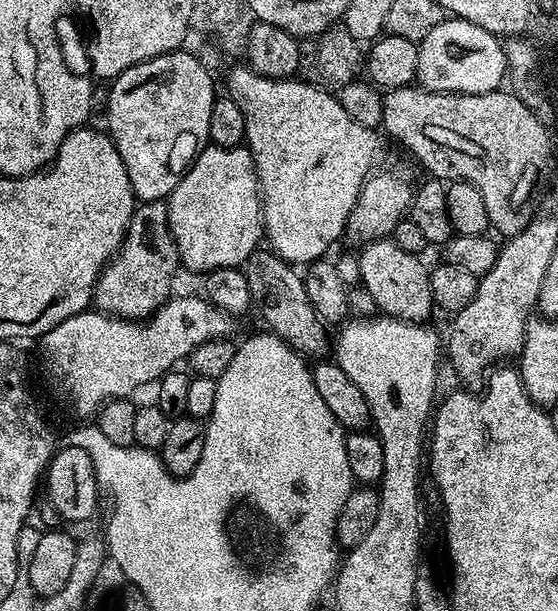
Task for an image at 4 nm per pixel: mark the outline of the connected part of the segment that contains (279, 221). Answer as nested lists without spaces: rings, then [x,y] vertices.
[[[249,65],[234,66],[226,78],[225,93],[244,112],[245,145],[254,158],[262,196],[262,225],[269,249],[291,264],[319,261],[337,238],[343,237],[346,221],[356,204],[362,185],[379,165],[382,142],[378,130],[356,124],[331,91],[301,80],[265,78]]]

